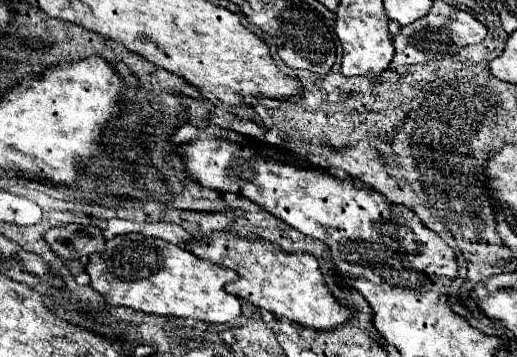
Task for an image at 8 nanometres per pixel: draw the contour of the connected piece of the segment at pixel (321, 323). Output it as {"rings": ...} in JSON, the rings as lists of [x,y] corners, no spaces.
{"rings":[[[216,234],[206,240],[196,240],[186,246],[196,256],[236,270],[240,280],[230,282],[226,290],[242,300],[248,300],[256,308],[264,308],[278,318],[286,318],[294,324],[308,326],[314,330],[332,330],[348,322],[352,308],[344,308],[326,286],[326,280],[318,268],[318,260],[312,254],[288,254],[274,244],[260,240],[236,240],[228,234]]]}

